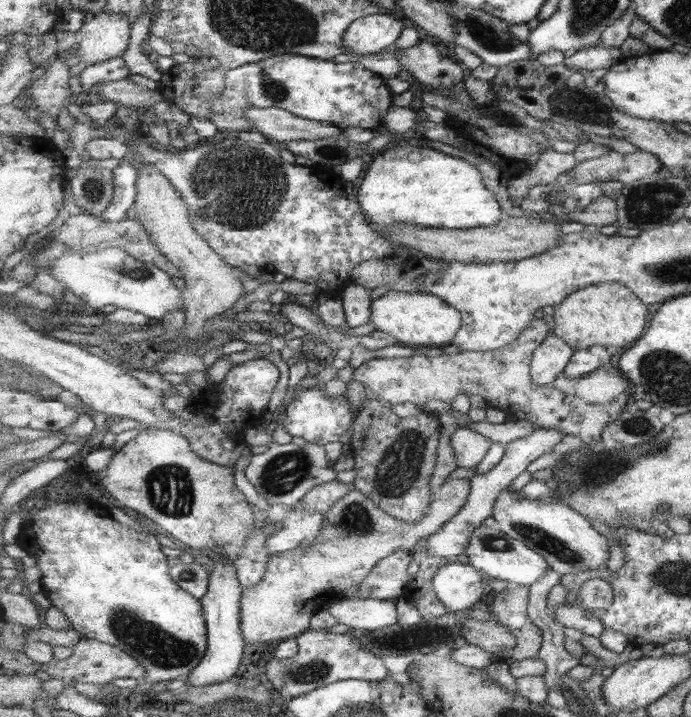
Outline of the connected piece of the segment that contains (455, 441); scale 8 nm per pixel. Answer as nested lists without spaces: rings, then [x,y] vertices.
[[[459,427],[450,443],[459,468],[477,468],[494,442],[472,428]]]

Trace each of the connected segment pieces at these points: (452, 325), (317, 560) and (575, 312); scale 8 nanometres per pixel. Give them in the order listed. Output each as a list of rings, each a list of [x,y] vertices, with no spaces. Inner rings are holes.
[[[391,291],[375,299],[371,305],[371,322],[367,326],[340,328],[341,332],[353,336],[364,336],[375,331],[382,331],[394,338],[399,345],[409,346],[413,349],[449,345],[456,338],[461,327],[463,317],[460,310],[443,300],[439,296],[427,293],[405,293]]]
[[[454,479],[447,481],[436,490],[432,506],[418,522],[407,523],[391,516],[371,500],[359,489],[354,488],[352,492],[344,496],[325,515],[324,525],[320,535],[307,548],[303,546],[296,549],[275,554],[269,559],[267,572],[263,578],[252,587],[244,588],[241,597],[241,630],[246,642],[271,643],[280,642],[285,639],[298,638],[300,633],[311,629],[311,615],[321,606],[326,606],[335,600],[345,600],[357,597],[363,581],[371,574],[377,562],[381,562],[388,556],[393,556],[400,548],[408,548],[413,553],[414,548],[423,539],[431,537],[448,521],[451,520],[465,506],[469,493],[471,492],[471,481],[466,479]]]
[[[604,283],[573,292],[564,303],[557,306],[553,334],[560,336],[576,349],[592,346],[626,349],[641,338],[650,324],[649,306],[627,286]]]

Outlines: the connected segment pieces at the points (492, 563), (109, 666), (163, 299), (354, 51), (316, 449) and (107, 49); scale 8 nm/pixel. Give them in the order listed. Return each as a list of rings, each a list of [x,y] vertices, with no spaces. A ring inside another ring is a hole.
[[[485,525],[474,530],[465,554],[468,556],[469,564],[487,573],[489,577],[505,580],[507,583],[515,582],[521,586],[533,586],[549,568],[552,568],[541,553],[529,548],[525,542],[511,538],[497,527],[489,528]]]
[[[81,638],[72,647],[73,654],[62,661],[53,660],[50,663],[41,664],[41,670],[49,676],[62,678],[64,681],[75,680],[78,684],[107,684],[114,682],[116,678],[137,678],[143,680],[147,676],[147,669],[136,656],[126,650],[101,642],[100,640]]]
[[[109,248],[97,253],[67,253],[55,259],[48,271],[66,290],[83,300],[92,312],[113,304],[149,316],[151,321],[165,320],[178,306],[183,306],[183,292],[165,270],[125,253],[125,249]]]
[[[395,12],[364,16],[354,20],[348,28],[343,47],[353,56],[377,55],[395,46],[408,25],[410,23]]]
[[[273,441],[271,450],[267,449],[263,453],[252,456],[245,469],[245,475],[255,486],[259,496],[264,498],[269,505],[283,504],[293,507],[312,488],[326,482],[333,482],[337,478],[337,470],[333,468],[333,463],[329,460],[324,445],[309,441],[306,441],[303,446],[293,443],[281,445]]]
[[[86,12],[84,25],[78,34],[80,47],[76,51],[76,55],[80,57],[82,62],[85,62],[87,67],[125,55],[125,52],[129,49],[129,34],[131,34],[129,15],[131,17],[131,14],[125,12],[97,12],[95,14],[92,12]]]

